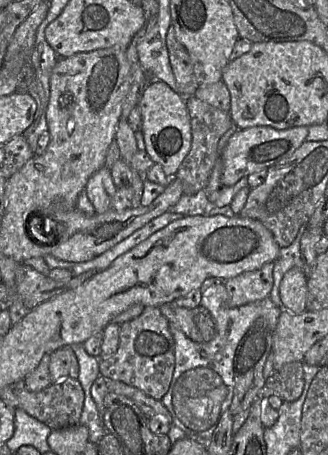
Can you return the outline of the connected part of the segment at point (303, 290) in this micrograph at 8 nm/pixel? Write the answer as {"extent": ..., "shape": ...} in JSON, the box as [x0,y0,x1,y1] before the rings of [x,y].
{"extent":[280,267,307,314],"shape":[[[294,267],[284,274],[280,284],[280,299],[283,310],[293,314],[306,311],[307,277],[302,269]]]}

